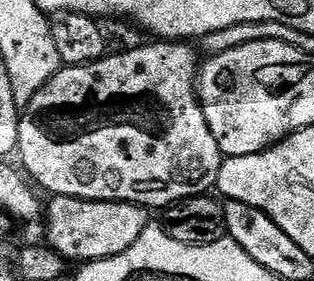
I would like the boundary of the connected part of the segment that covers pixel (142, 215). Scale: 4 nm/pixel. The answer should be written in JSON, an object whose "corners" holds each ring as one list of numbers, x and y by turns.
{"corners":[[51,196,45,204,47,236,50,247,56,248,69,262,108,260,133,246,149,223,148,209,141,204,120,200,82,200,76,196]]}

